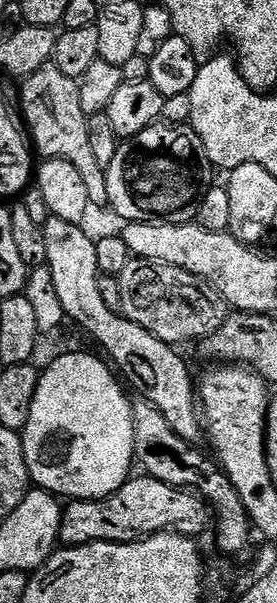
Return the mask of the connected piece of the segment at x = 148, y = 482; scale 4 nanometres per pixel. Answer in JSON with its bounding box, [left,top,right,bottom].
[59,474,214,548]

